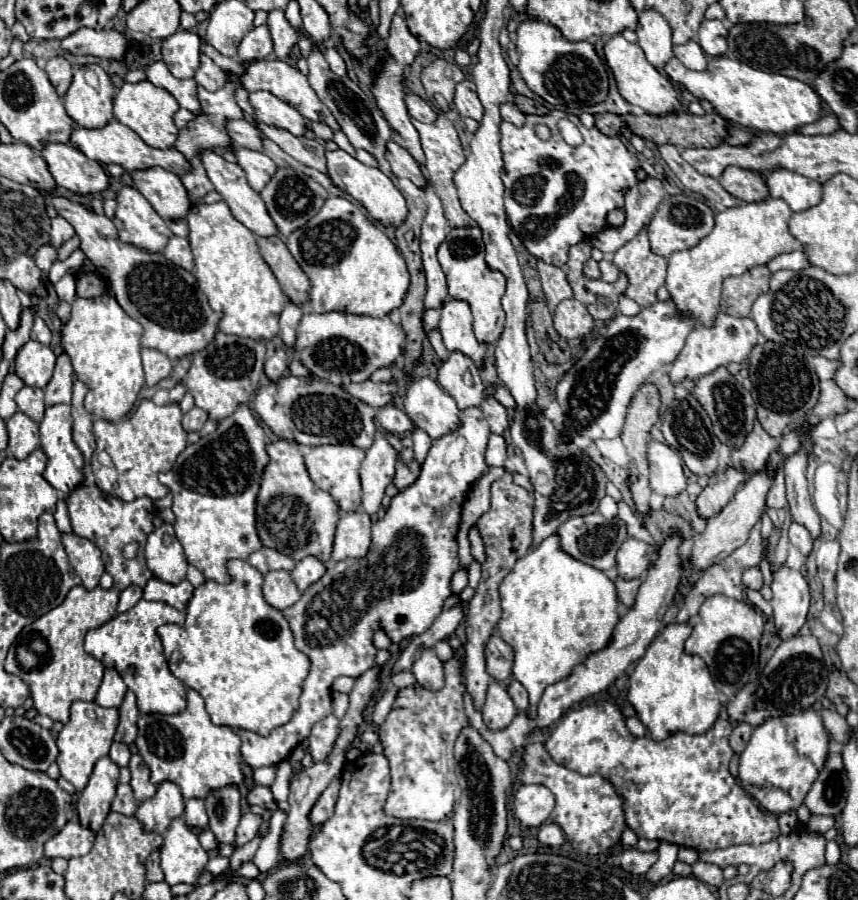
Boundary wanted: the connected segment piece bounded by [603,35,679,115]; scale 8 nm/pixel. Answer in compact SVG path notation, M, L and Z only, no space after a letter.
M613 35L613 37L609 37L609 41L605 43L603 49L605 49L607 65L611 67L611 71L615 75L617 89L627 103L641 107L649 115L667 115L669 111L679 109L679 99L677 99L677 93L675 93L671 81L667 77L663 77L645 59L645 53L637 43L629 43L623 35Z

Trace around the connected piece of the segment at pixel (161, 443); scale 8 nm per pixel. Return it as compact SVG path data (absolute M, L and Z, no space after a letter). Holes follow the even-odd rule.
M143 399L141 405L133 415L121 421L95 421L93 423L93 435L97 439L97 449L91 459L91 467L95 473L95 483L101 491L105 491L111 497L119 497L123 501L133 501L139 497L151 497L151 499L163 499L169 489L159 483L157 475L171 471L177 455L187 445L187 433L181 427L183 413L179 405L155 405L149 399ZM105 451L111 457L113 467L103 467L97 461L97 455Z

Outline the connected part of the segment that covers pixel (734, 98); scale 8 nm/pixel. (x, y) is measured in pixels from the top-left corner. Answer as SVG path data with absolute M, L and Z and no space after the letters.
M725 55L709 57L705 71L691 71L679 59L673 57L665 65L665 73L697 99L707 99L715 107L715 111L727 121L747 129L771 131L779 135L791 133L801 125L815 123L821 117L821 99L807 83L753 69Z

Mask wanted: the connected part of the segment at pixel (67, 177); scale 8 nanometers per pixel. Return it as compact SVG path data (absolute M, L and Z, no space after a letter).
M47 143L41 155L59 187L79 195L99 195L109 189L109 175L105 169L97 161L85 157L77 147Z

